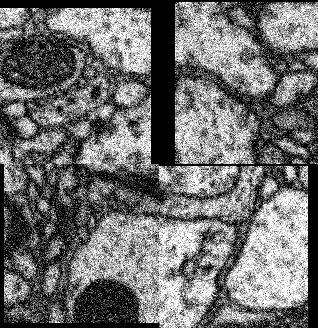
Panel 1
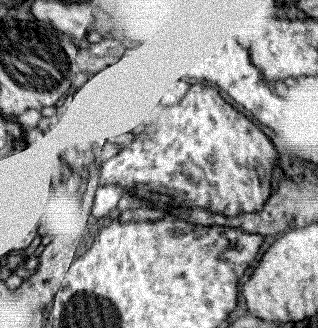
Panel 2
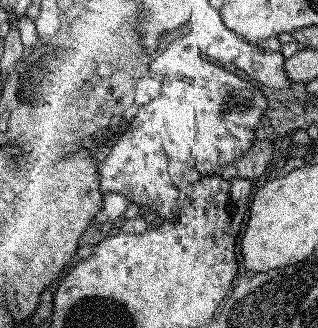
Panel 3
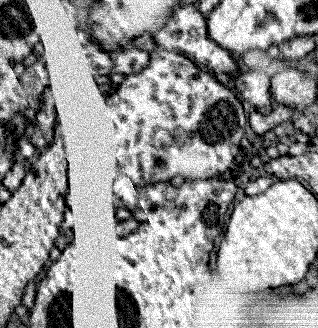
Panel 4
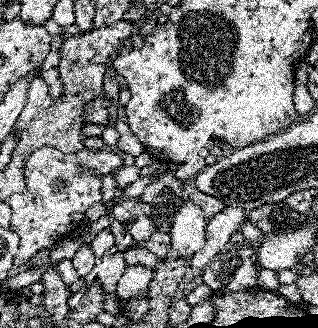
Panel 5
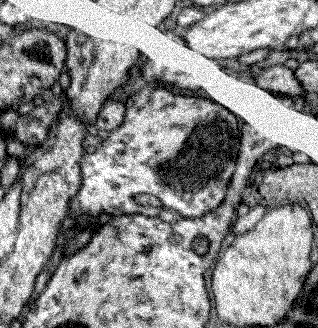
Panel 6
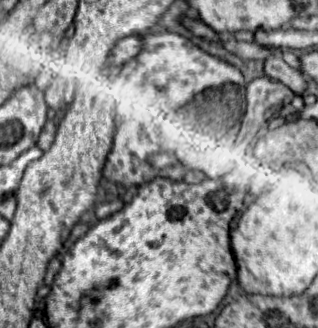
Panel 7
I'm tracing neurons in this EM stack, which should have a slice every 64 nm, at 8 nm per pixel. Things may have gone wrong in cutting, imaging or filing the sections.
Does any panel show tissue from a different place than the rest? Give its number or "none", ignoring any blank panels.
5

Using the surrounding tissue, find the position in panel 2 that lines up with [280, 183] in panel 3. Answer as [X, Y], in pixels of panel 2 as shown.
[295, 241]

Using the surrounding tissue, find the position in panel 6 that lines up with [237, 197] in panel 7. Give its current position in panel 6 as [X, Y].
[214, 242]

